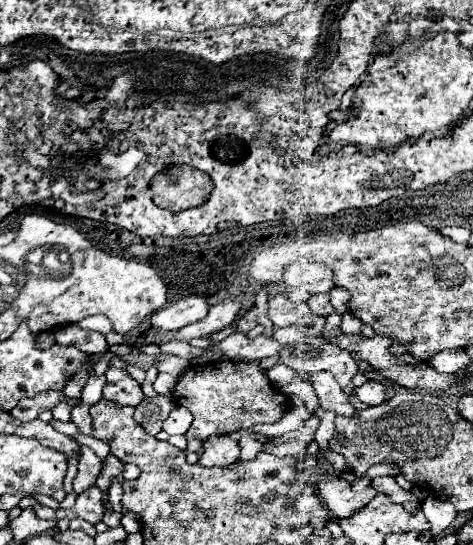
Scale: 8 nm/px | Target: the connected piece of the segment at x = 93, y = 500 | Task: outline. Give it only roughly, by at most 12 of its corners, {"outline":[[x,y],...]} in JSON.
{"outline":[[92,487],[76,495],[70,509],[34,507],[40,519],[102,521],[102,491]]}

